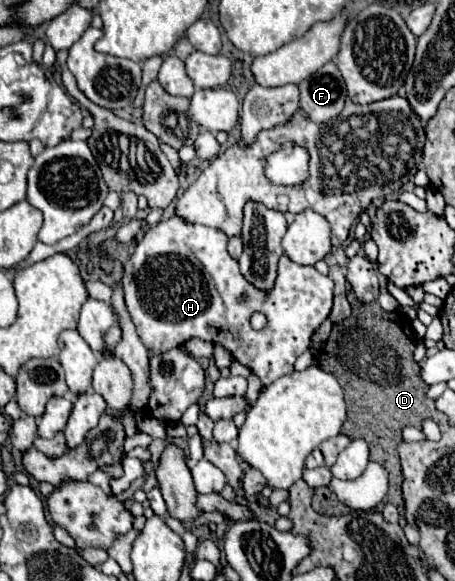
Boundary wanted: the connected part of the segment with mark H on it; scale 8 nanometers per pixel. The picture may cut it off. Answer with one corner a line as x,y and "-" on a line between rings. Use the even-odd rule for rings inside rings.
179,216
149,228
125,264
121,284
125,290
127,310
147,350
165,352
185,344
191,338
209,340
213,344
225,346
233,358
251,368
265,386
293,372
293,362
309,348
313,332
333,308
333,282
329,276
319,274
313,266
299,266
283,256
273,290
259,292
241,276
239,264
227,252
227,236
223,232
199,224
187,224
-
253,312
263,312
267,316
267,326
255,336
249,322

